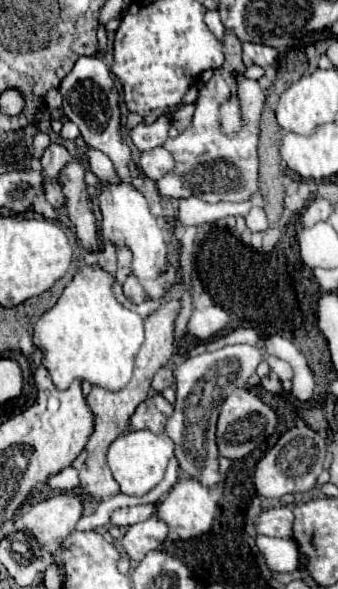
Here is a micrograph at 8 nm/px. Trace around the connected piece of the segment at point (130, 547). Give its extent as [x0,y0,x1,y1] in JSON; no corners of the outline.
[123,516,169,560]

